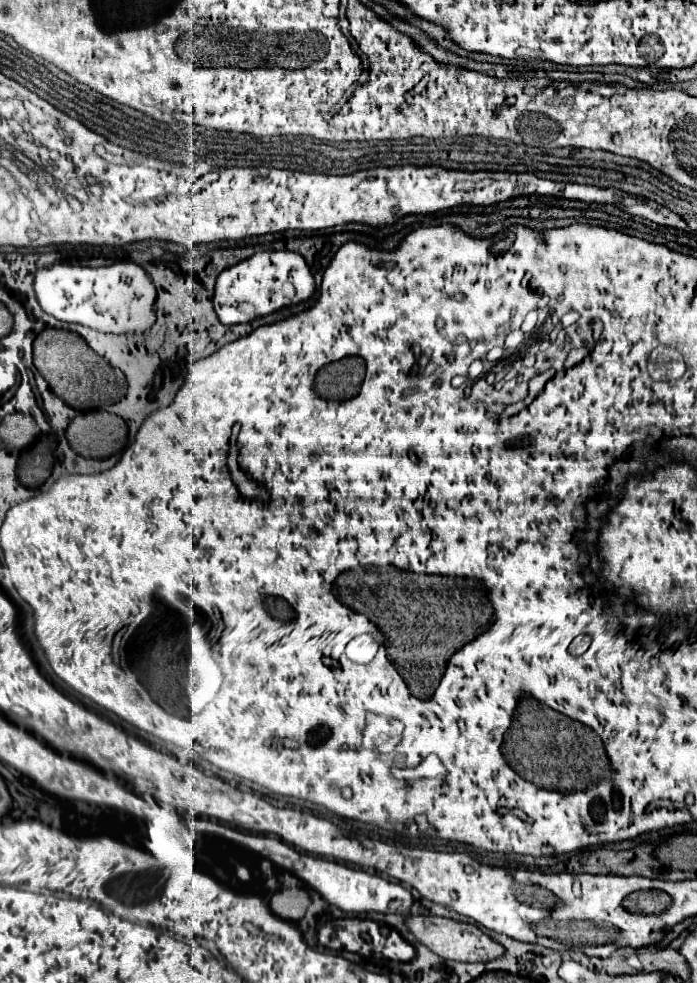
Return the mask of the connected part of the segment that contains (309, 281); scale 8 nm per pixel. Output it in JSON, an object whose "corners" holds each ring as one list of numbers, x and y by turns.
{"corners":[[263,251,227,267,215,285,215,311,225,325,249,323,257,317,271,315,279,309,307,303,315,295,315,279,303,255,293,251]]}

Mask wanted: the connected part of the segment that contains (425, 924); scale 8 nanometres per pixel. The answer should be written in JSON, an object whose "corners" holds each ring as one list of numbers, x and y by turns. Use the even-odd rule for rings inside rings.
{"corners":[[411,915,405,917,407,929,423,943,427,949,437,953,443,959,449,961,465,961,465,963,487,963,503,953,503,947,487,937,479,927,463,921,453,921,453,919,443,919,443,917,429,917,429,915],[479,951,483,951,483,959,479,959]]}

